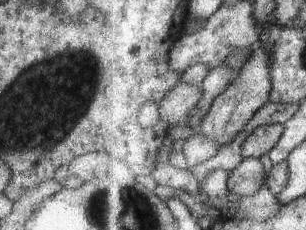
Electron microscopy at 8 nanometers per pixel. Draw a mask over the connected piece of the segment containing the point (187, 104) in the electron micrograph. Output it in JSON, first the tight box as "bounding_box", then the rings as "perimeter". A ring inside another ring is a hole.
{"bounding_box":[158,83,204,126],"perimeter":[[[178,83],[174,91],[166,97],[162,103],[161,113],[158,114],[170,126],[178,126],[187,121],[190,111],[200,104],[204,97],[204,87],[202,84],[192,85],[192,83]]]}

